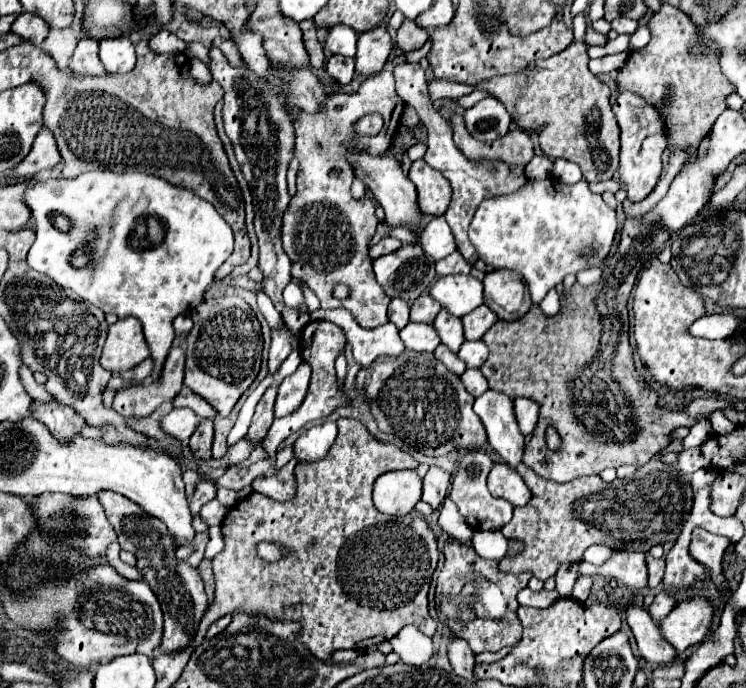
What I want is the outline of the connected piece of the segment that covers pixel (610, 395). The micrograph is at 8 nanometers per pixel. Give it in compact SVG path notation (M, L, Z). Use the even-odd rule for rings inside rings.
M628 218L628 220L624 222L624 228L622 228L618 252L616 252L614 256L608 256L608 260L606 260L606 264L604 264L602 280L600 280L598 284L590 286L590 288L582 288L580 284L574 284L574 288L572 288L572 298L564 296L564 298L566 298L566 312L558 312L556 316L544 316L544 312L542 312L538 306L532 306L532 310L530 310L526 316L522 316L522 318L518 318L518 320L512 320L512 322L498 320L498 322L484 334L482 340L484 340L486 346L490 348L490 356L488 356L488 360L482 364L480 370L482 370L482 374L486 376L490 388L492 388L492 390L498 390L498 392L502 392L502 394L506 394L506 396L510 396L510 398L520 398L520 396L532 398L532 400L536 400L538 406L540 406L538 424L536 424L536 428L534 428L534 432L532 432L532 440L526 444L526 450L524 450L524 464L526 464L528 468L532 468L538 476L542 476L542 478L546 478L546 480L554 480L554 482L568 482L568 480L578 478L578 476L600 474L600 472L606 470L606 468L618 468L618 466L622 466L622 464L634 464L634 466L646 464L652 456L660 454L660 452L668 446L668 442L670 442L670 438L672 438L672 436L670 436L672 428L682 426L682 424L690 424L690 422L686 420L686 416L680 416L680 414L670 414L670 420L664 420L664 418L666 418L666 412L656 406L656 402L658 402L656 392L654 392L654 390L650 388L650 384L638 374L638 370L636 370L636 366L634 366L634 350L632 350L630 340L628 340L628 338L630 338L630 332L628 332L628 330L630 330L630 322L628 322L628 298L630 298L630 292L632 292L632 288L634 288L634 284L636 284L636 278L638 278L640 270L642 270L648 262L652 262L652 258L656 258L656 256L662 252L664 244L670 240L670 236L672 236L672 234L668 234L668 230L660 230L660 226L644 226L644 222L642 222L640 218ZM548 424L554 424L554 426L558 428L558 432L562 434L562 448L560 448L558 452L552 452L552 450L546 446L544 430L546 430Z

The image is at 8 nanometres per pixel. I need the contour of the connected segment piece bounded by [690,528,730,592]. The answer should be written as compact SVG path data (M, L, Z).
M694 528L692 542L690 542L690 554L708 568L714 584L718 590L728 592L728 586L722 576L722 556L726 548L730 546L730 540L724 536L716 536L704 528Z

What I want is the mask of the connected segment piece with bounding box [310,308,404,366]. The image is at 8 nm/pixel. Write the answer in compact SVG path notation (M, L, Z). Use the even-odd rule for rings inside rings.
M342 308L316 310L310 314L310 318L330 320L336 326L340 326L346 334L346 342L352 346L354 360L360 366L370 366L378 356L398 356L404 350L404 344L400 342L400 336L398 336L398 328L392 322L366 330L354 322L348 310L342 310Z

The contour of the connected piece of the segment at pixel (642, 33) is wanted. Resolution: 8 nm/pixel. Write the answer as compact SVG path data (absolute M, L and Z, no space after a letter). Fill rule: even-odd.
M640 24L638 30L636 30L636 32L632 34L632 38L630 38L630 46L628 46L628 50L634 52L634 50L644 48L644 46L648 44L648 38L650 38L650 30L648 30L648 26L646 26L646 24Z

